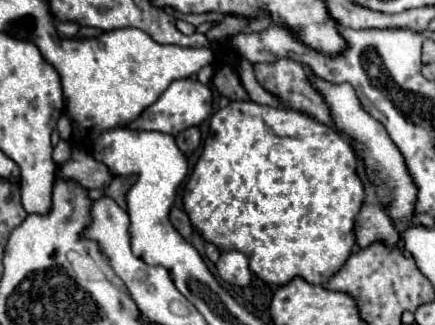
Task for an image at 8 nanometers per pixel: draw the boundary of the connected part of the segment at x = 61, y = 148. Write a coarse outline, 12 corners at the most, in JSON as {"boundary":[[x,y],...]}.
{"boundary":[[60,140],[54,148],[54,160],[66,162],[72,154],[70,144]]}

